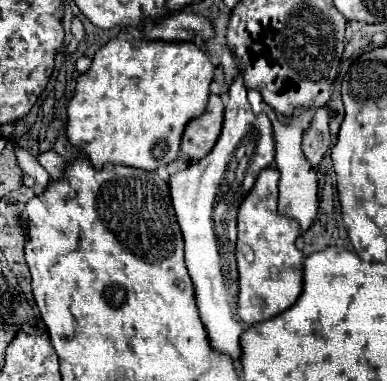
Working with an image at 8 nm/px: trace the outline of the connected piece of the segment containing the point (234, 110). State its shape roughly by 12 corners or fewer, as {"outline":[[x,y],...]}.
{"outline":[[238,76],[214,150],[168,178],[212,350],[242,360],[236,216],[274,160]]}

